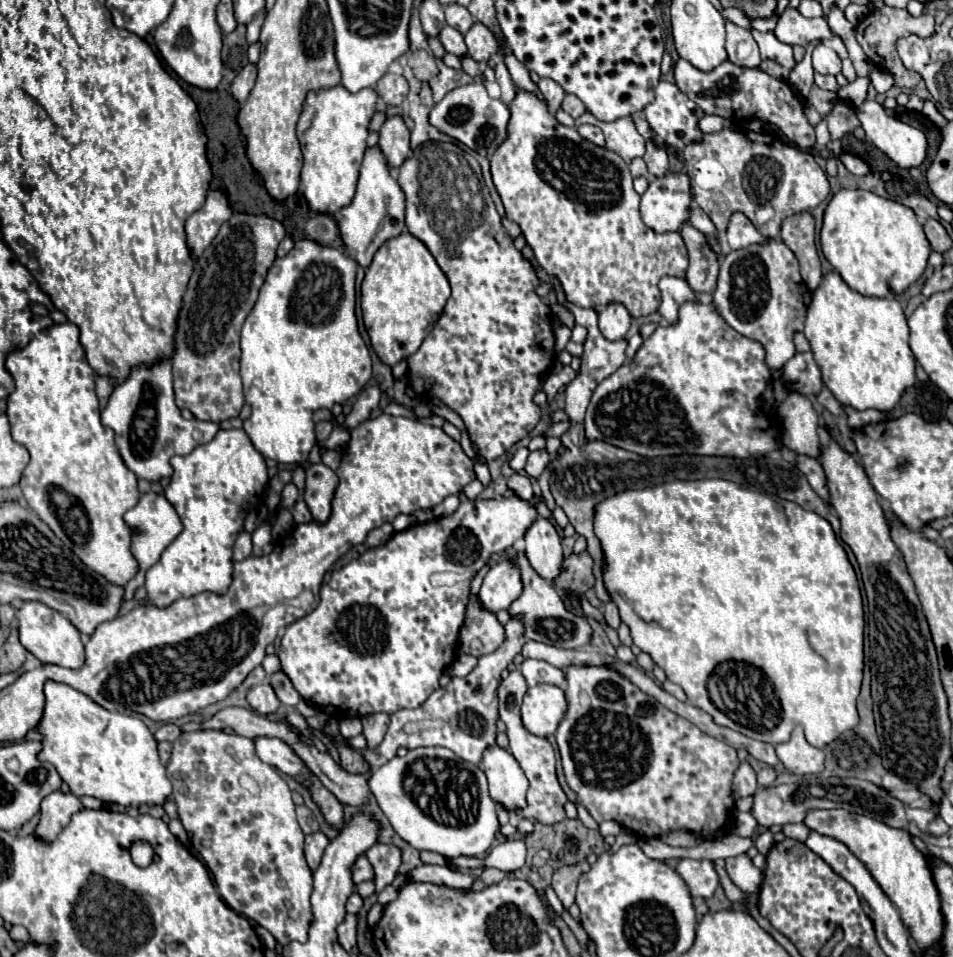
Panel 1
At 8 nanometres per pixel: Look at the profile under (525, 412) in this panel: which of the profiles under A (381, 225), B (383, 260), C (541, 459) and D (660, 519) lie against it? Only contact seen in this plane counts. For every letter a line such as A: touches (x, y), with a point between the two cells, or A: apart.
A: touches (404, 197)
B: touches (447, 280)
C: apart
D: apart

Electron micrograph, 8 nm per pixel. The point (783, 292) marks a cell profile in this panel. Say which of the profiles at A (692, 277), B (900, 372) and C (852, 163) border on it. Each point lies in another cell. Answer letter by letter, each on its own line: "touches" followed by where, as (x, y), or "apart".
A: touches (717, 276)
B: touches (806, 312)
C: apart

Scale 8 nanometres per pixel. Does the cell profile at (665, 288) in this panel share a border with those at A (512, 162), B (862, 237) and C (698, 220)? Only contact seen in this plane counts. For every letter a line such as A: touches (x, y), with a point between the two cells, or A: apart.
A: touches (659, 289)
B: apart
C: apart

